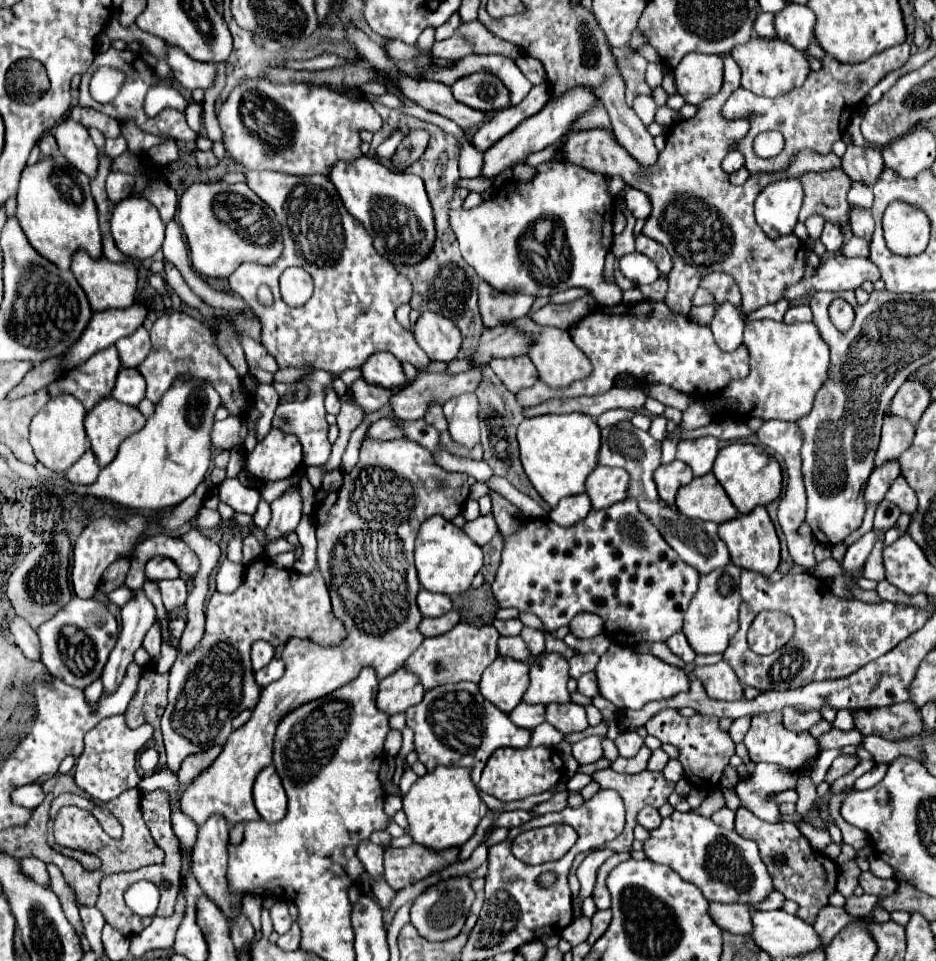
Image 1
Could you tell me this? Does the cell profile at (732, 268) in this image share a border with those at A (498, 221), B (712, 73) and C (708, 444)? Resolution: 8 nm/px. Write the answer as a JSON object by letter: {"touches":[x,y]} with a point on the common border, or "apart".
{"A":{"touches":[585,167]},"B":{"touches":[721,85]},"C":"apart"}

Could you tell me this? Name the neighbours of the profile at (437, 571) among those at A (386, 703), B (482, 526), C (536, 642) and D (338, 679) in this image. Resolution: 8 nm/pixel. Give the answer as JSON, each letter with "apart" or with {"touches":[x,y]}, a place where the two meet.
{"A":"apart","B":{"touches":[471,538]},"C":"apart","D":{"touches":[414,544]}}

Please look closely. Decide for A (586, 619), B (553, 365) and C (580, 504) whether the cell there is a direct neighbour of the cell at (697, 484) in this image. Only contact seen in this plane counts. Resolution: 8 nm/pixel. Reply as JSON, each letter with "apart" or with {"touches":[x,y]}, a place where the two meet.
{"A":"apart","B":"apart","C":"apart"}

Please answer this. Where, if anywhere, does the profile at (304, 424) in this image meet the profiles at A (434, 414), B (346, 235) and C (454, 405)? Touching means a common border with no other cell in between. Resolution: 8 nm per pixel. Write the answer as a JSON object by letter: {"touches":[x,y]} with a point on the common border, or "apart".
{"A":"apart","B":{"touches":[324,371]},"C":"apart"}

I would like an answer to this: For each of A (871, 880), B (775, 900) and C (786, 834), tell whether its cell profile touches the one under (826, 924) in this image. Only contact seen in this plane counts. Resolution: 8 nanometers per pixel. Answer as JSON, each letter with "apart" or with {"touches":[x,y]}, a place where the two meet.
{"A":"apart","B":"apart","C":{"touches":[818,912]}}

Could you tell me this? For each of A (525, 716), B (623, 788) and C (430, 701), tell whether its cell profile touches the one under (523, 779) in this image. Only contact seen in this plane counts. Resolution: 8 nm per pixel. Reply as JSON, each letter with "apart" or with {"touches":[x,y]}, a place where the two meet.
{"A":"apart","B":"apart","C":{"touches":[491,755]}}

